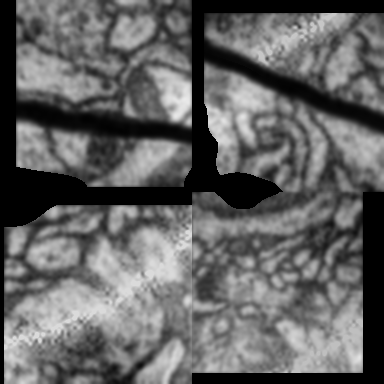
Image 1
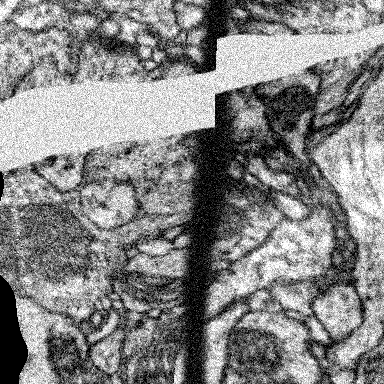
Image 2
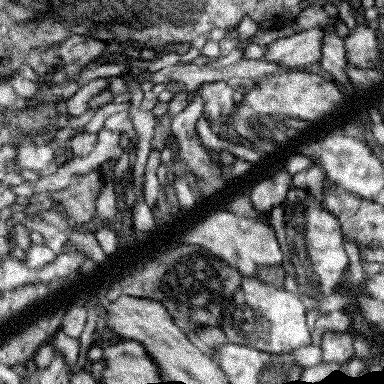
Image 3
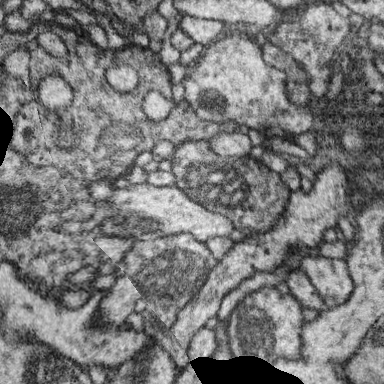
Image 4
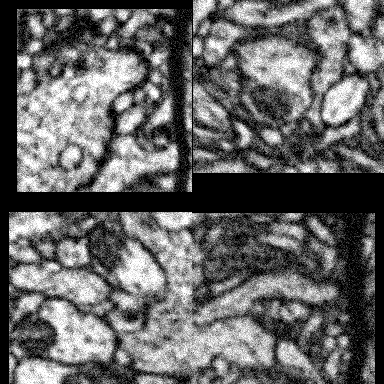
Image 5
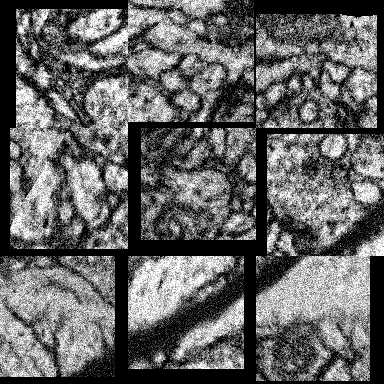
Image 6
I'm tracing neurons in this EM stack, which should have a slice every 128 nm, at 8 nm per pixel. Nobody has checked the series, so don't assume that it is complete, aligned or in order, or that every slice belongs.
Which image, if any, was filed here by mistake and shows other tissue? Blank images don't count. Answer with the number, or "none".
none

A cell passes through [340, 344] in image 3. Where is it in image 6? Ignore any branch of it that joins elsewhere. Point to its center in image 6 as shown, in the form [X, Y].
[44, 333]

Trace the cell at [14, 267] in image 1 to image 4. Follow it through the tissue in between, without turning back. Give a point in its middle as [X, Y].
[193, 53]

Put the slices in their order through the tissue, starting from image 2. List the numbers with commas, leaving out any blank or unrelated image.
2, 4, 6, 1, 3, 5

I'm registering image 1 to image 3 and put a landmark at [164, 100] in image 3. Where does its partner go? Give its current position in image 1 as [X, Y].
[308, 297]

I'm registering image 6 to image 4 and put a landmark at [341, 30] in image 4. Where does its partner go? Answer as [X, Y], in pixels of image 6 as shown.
[61, 51]

